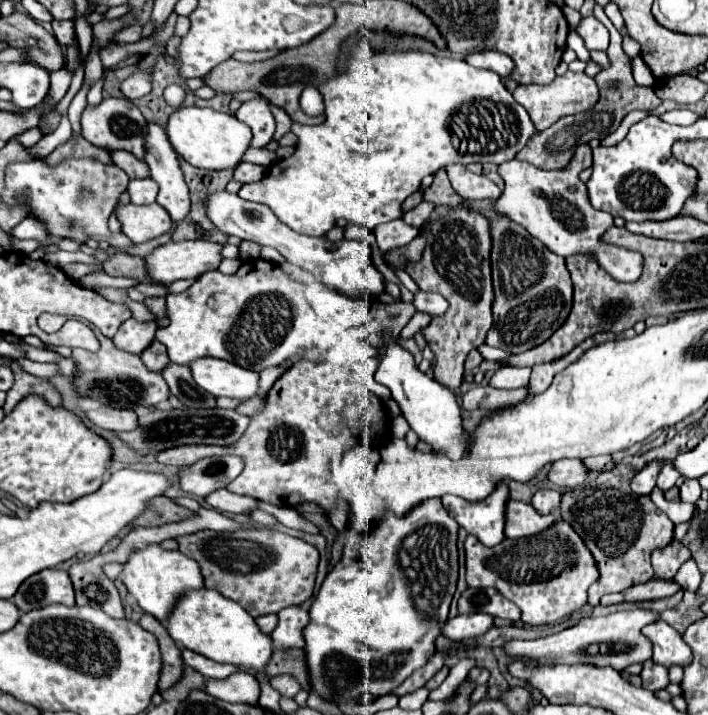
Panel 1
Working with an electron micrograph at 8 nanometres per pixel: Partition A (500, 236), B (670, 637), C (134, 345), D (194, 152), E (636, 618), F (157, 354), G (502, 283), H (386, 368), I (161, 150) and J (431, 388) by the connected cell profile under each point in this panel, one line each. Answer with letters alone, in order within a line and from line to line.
A G
B
C
D
E
F
H J
I

